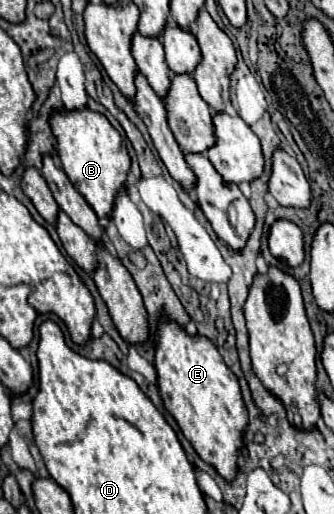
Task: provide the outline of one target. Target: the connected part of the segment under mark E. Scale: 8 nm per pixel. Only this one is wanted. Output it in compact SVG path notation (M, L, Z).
M159 319L155 335L155 371L163 405L175 417L183 435L205 463L213 465L227 481L233 481L237 459L245 445L247 409L243 405L239 381L223 363L217 347L203 335L189 335L175 321Z

